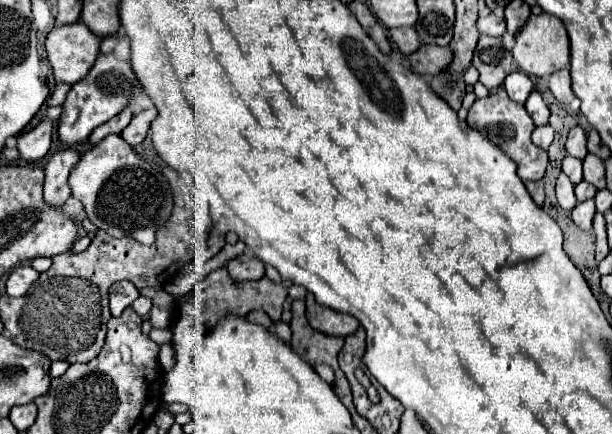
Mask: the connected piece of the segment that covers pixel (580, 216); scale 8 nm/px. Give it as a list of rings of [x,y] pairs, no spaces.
[[[593,200],[581,202],[581,204],[577,204],[577,206],[571,210],[573,222],[575,222],[579,228],[583,228],[583,230],[591,230],[593,214],[595,214],[595,202],[593,202]]]

